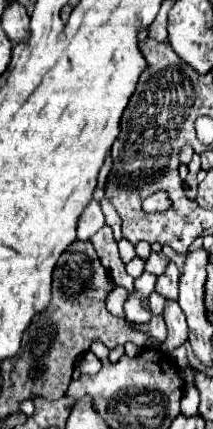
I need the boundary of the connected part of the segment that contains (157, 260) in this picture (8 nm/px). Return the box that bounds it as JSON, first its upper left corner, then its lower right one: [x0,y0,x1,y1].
[145,252,169,276]

